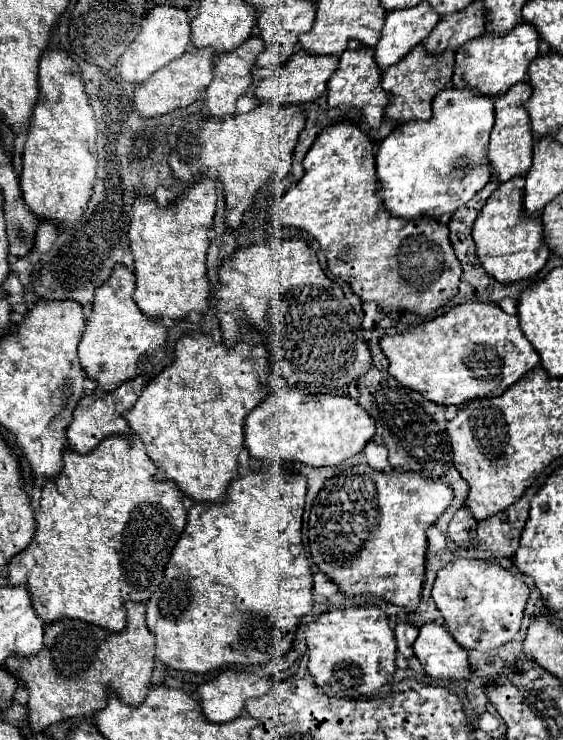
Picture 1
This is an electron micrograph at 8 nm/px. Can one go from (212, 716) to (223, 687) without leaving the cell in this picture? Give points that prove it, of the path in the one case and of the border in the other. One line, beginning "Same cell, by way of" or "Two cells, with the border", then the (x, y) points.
Same cell, by way of (235, 694)

